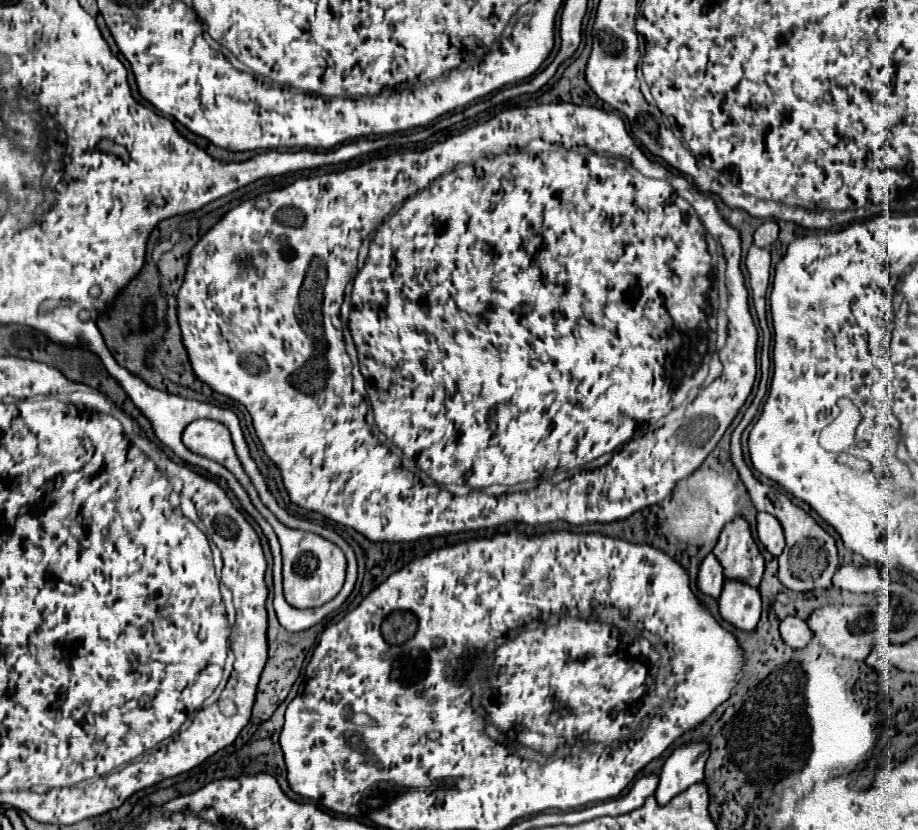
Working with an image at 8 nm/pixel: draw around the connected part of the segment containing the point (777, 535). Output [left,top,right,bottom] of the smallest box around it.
[756,512,784,556]

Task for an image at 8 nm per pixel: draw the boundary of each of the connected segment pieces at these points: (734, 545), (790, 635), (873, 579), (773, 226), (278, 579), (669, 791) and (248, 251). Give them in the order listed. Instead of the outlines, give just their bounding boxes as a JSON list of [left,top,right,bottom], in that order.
[[712,518,764,588],[780,618,812,650],[832,566,886,592],[754,220,778,248],[274,522,356,632],[656,740,710,804],[178,104,758,542]]

